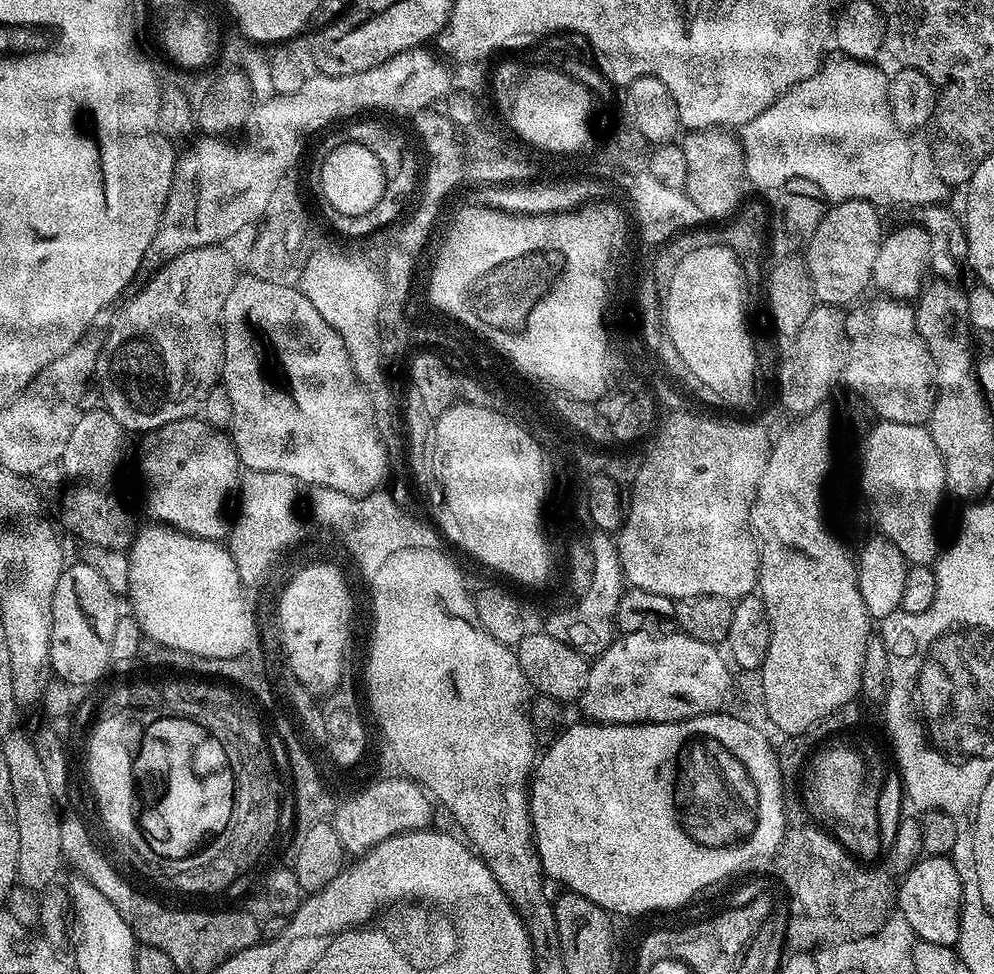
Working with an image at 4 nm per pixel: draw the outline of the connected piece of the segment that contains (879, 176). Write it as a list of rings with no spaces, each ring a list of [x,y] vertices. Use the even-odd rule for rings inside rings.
[[[843,54],[829,55],[827,59],[821,63],[819,70],[814,74],[810,74],[810,78],[799,80],[790,90],[786,90],[786,94],[782,94],[774,103],[766,110],[762,110],[762,114],[758,114],[758,118],[754,118],[750,122],[746,122],[738,132],[740,137],[740,145],[744,148],[744,175],[747,183],[752,184],[756,188],[768,188],[767,190],[775,190],[778,186],[782,186],[786,182],[790,182],[794,178],[806,178],[806,182],[814,182],[814,186],[818,186],[818,190],[822,190],[825,201],[832,204],[841,204],[844,200],[869,200],[871,204],[883,206],[883,204],[924,204],[929,203],[928,200],[928,184],[924,181],[924,176],[920,172],[912,172],[912,144],[907,135],[901,132],[900,127],[894,122],[892,111],[888,105],[888,81],[889,73],[883,72],[880,68],[875,68],[875,63],[867,60],[855,60],[852,56]]]

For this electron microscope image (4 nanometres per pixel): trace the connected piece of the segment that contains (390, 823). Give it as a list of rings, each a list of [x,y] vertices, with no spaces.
[[[386,782],[342,806],[337,816],[337,832],[340,832],[341,844],[349,847],[348,854],[359,856],[390,836],[425,829],[433,814],[434,810],[426,807],[416,788],[404,782]]]

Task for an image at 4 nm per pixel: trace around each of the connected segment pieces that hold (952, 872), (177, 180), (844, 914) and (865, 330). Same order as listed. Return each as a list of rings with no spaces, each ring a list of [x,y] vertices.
[[[925,855],[898,884],[898,912],[906,918],[913,934],[931,944],[955,945],[960,938],[960,912],[964,891],[956,865],[948,856]]]
[[[424,46],[402,50],[402,54],[394,54],[394,58],[386,58],[386,62],[358,74],[309,75],[302,90],[289,96],[275,95],[253,107],[251,123],[260,124],[260,136],[254,137],[252,144],[234,148],[218,138],[200,138],[204,140],[198,141],[185,156],[177,155],[172,189],[154,242],[150,242],[147,263],[159,266],[186,250],[223,245],[228,242],[224,240],[238,235],[256,219],[259,221],[265,215],[274,186],[281,184],[287,168],[299,158],[304,139],[311,132],[335,120],[372,114],[375,108],[420,112],[434,100],[443,101],[447,97],[444,84],[448,84],[448,76],[444,73],[448,68],[441,57],[428,50]]]
[[[819,727],[789,736],[776,752],[784,786],[787,820],[784,841],[774,857],[780,884],[788,891],[786,944],[792,952],[815,952],[814,945],[844,937],[862,938],[883,926],[894,908],[894,880],[883,867],[865,866],[807,815],[800,794],[804,765],[821,743]]]
[[[879,298],[848,316],[848,365],[843,379],[855,395],[865,400],[881,421],[889,424],[927,425],[936,401],[936,363],[918,326],[911,303]]]

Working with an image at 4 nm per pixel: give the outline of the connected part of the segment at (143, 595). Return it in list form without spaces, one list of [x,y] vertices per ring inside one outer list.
[[[167,526],[152,527],[156,528],[144,528],[141,532],[139,529],[135,533],[127,553],[131,611],[145,637],[162,647],[208,659],[235,658],[251,651],[258,640],[258,620],[252,617],[248,609],[245,589],[227,547],[215,540],[199,540],[196,536],[187,536]]]

